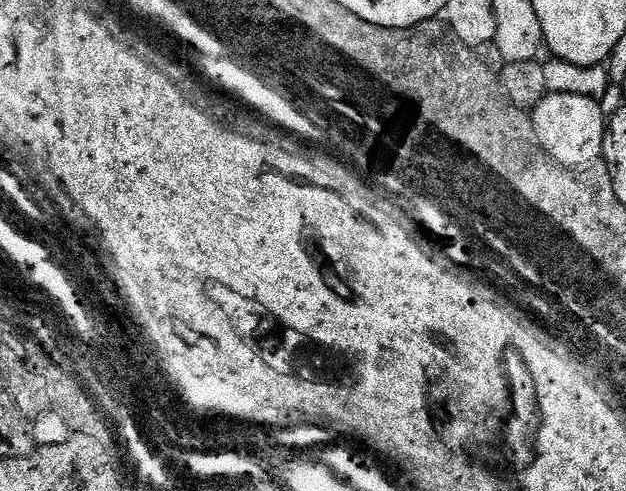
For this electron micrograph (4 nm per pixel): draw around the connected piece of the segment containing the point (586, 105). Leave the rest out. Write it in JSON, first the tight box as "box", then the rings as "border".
{"box":[530,93,606,171],"border":[[[549,93],[531,110],[530,116],[534,131],[538,135],[538,143],[559,165],[580,171],[601,160],[606,118],[597,98]]]}

